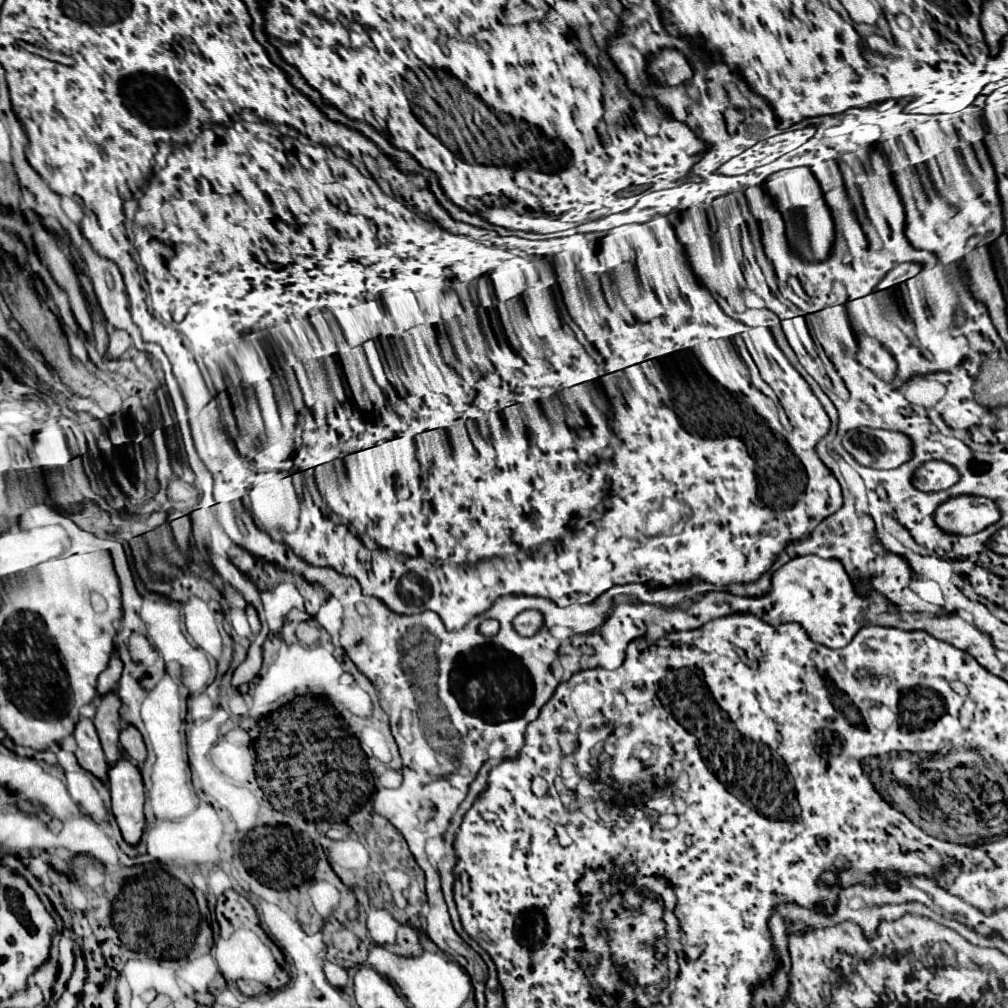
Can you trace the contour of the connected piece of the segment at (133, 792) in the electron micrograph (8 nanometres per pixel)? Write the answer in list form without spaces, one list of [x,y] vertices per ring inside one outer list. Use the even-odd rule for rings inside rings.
[[[121,759],[109,769],[111,809],[121,829],[123,839],[129,845],[139,845],[145,827],[143,817],[143,781],[137,765],[129,759]]]

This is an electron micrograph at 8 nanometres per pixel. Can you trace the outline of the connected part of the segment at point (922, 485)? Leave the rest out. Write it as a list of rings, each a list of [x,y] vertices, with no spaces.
[[[927,461],[915,471],[913,485],[919,491],[929,493],[929,491],[945,491],[957,481],[959,481],[959,473],[955,471],[955,467],[943,461]]]

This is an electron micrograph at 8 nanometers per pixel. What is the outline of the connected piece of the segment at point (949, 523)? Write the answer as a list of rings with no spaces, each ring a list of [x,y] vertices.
[[[953,497],[941,503],[935,511],[935,523],[943,533],[973,535],[999,521],[999,509],[985,497]]]

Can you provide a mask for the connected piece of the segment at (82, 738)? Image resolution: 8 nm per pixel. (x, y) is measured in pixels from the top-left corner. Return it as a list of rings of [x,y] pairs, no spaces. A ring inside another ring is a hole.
[[[83,719],[75,725],[75,733],[73,733],[79,749],[75,751],[75,757],[79,761],[79,765],[89,771],[93,777],[97,777],[99,781],[107,783],[107,761],[97,737],[97,731],[93,727],[93,721]]]

